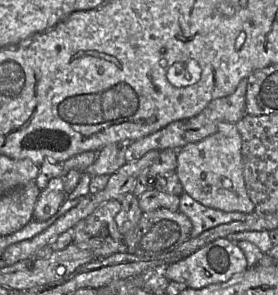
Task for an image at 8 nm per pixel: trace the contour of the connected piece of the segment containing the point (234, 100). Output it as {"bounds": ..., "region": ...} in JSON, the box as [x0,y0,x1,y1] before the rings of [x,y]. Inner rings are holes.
{"bounds":[125,79,247,162],"region":[[[242,79],[231,95],[212,100],[198,115],[188,119],[173,121],[160,130],[133,141],[125,152],[126,162],[134,162],[151,150],[178,150],[189,143],[201,141],[215,133],[221,122],[236,124],[246,115],[246,91],[247,80]]]}

